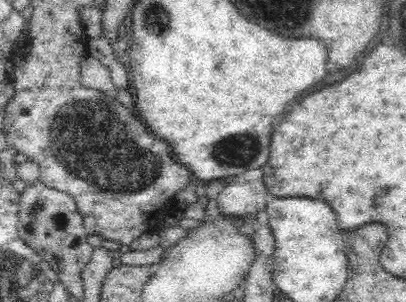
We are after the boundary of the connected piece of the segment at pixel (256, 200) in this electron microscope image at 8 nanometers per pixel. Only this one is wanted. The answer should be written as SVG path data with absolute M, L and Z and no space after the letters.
M241 179L226 184L216 198L218 211L240 221L245 215L266 211L270 195L262 180L244 182Z

